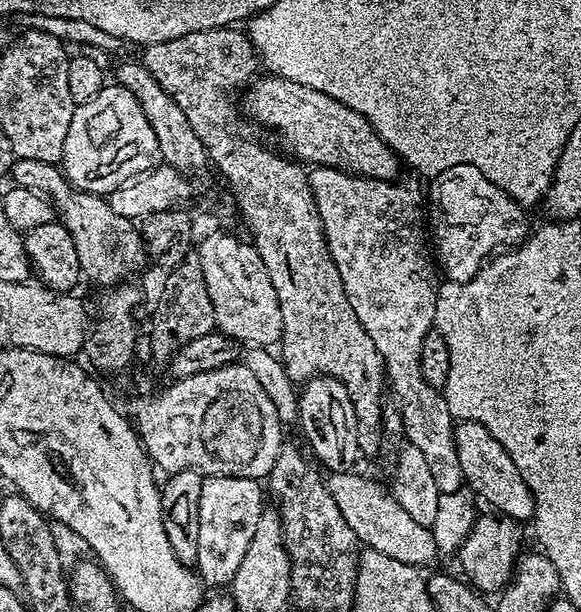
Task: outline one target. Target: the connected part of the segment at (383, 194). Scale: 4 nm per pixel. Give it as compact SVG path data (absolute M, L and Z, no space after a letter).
M320 166L314 167L309 172L309 185L317 203L317 216L321 219L321 228L325 232L325 242L328 244L331 258L343 278L343 290L347 294L347 302L351 302L351 310L355 310L355 318L359 318L363 330L367 330L371 342L375 342L375 350L383 358L387 388L390 393L393 391L394 401L392 400L392 403L395 405L399 415L401 415L401 432L403 436L406 436L404 439L415 446L415 450L420 450L423 453L423 458L427 462L427 467L435 486L439 486L441 494L446 496L452 492L462 491L465 484L463 470L459 466L459 454L455 450L455 438L453 437L455 421L444 395L438 389L427 386L427 378L423 378L423 370L419 370L419 350L423 347L423 338L427 338L427 334L434 331L433 319L435 318L435 302L437 301L437 289L439 287L439 268L431 255L430 245L427 243L427 208L423 203L422 189L420 192L415 185L404 184L403 180L401 178L396 180L373 180L369 176L354 176L352 172L344 172L342 168L322 168Z

